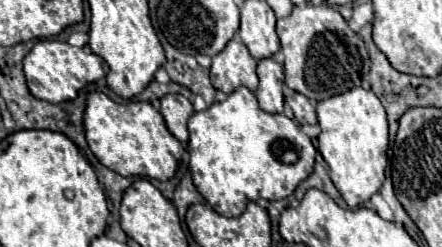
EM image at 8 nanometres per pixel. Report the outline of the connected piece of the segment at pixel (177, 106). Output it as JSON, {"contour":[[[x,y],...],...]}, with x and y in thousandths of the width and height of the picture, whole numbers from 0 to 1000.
{"contour":[[[378,381],[364,397],[364,462],[378,494],[382,534],[414,583],[423,583],[428,567],[428,526],[423,526],[423,494],[428,478],[441,462],[437,421],[410,389],[410,381]]]}

